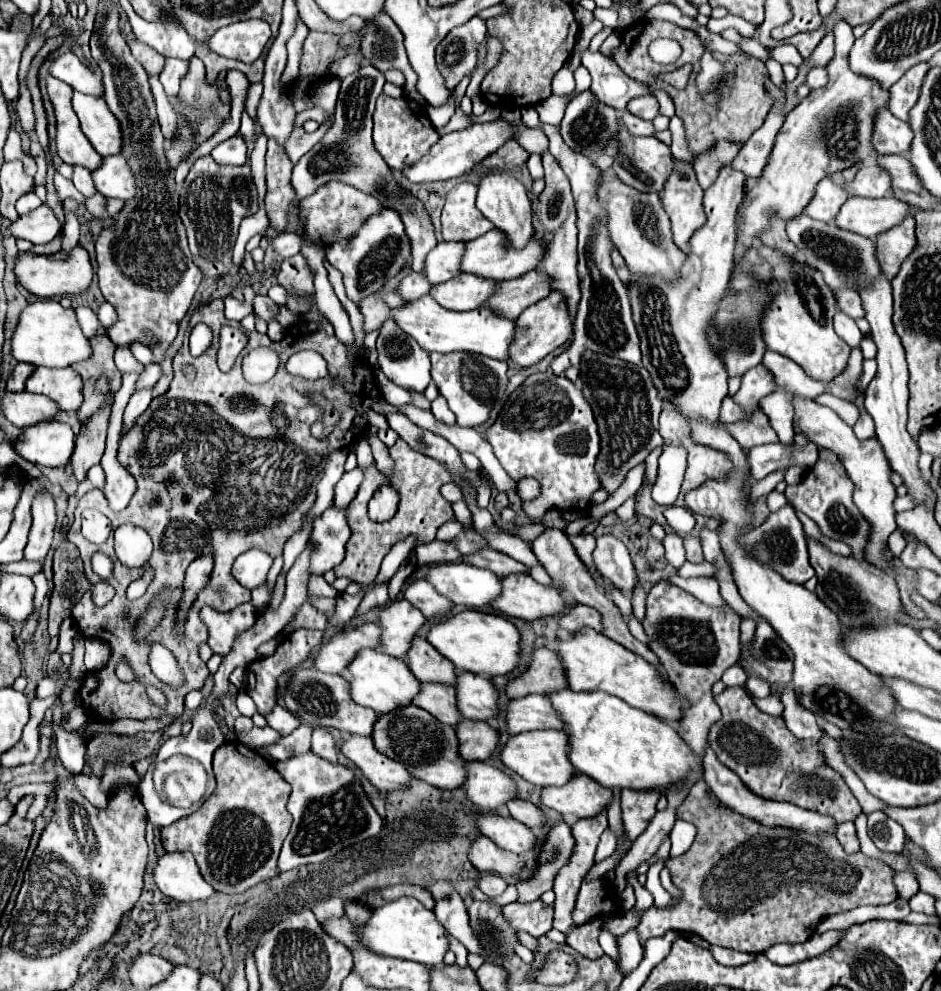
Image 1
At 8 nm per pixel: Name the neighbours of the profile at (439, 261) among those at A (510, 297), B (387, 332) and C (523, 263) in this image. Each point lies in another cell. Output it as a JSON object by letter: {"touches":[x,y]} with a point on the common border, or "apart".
{"A":"apart","B":"apart","C":{"touches":[462,257]}}

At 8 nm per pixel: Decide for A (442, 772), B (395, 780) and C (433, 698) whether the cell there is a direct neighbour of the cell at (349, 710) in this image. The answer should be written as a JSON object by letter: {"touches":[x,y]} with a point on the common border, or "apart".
{"A":{"touches":[373,725]},"B":{"touches":[357,734]},"C":"apart"}

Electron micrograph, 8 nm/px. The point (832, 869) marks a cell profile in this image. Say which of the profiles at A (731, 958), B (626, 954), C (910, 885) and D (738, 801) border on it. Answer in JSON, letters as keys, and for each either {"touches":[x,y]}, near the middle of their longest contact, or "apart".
{"A":{"touches":[734,949]},"B":{"touches":[640,936]},"C":{"touches":[895,885]},"D":{"touches":[754,819]}}

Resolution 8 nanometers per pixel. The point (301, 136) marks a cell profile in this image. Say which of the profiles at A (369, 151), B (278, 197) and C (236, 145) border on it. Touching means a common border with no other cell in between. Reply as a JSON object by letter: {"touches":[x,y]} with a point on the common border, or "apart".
{"A":{"touches":[316,143]},"B":{"touches":[288,155]},"C":"apart"}

